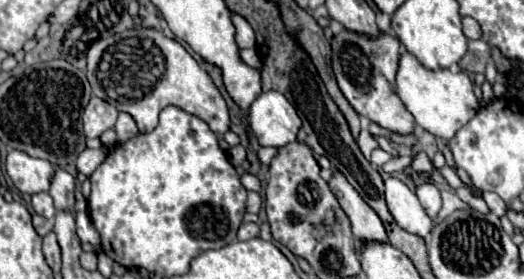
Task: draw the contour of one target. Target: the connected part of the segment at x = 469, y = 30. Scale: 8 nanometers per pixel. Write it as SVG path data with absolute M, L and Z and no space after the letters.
M464 17L462 19L462 25L464 25L464 35L468 39L480 39L482 37L482 31L480 31L478 21L474 21L472 17Z

